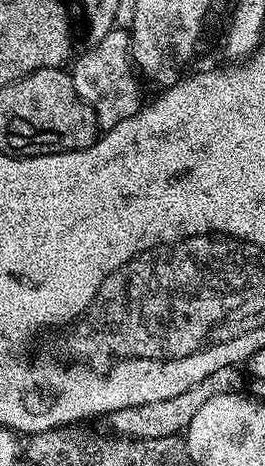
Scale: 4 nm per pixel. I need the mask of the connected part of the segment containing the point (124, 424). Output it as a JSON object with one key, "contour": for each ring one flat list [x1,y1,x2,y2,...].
{"contour":[[239,366,217,368,217,372,205,376,205,380,185,388,181,396,172,396,169,400,157,400,157,404,145,404,137,408,118,410,109,418,112,428,115,429,112,431,121,438,160,438,161,436,182,435,187,429,189,420,193,420,193,416,197,416,199,409,208,400,213,400,213,396,240,393,244,389,243,378,245,379,245,374]]}

